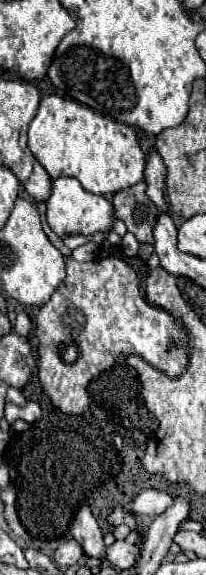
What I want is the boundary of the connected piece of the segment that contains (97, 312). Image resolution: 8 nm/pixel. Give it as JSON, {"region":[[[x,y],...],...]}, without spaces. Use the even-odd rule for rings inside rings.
{"region":[[[113,254],[103,256],[88,263],[66,257],[66,279],[50,301],[40,307],[36,319],[36,337],[40,341],[38,379],[50,401],[70,415],[88,409],[90,379],[110,369],[120,353],[136,353],[168,377],[178,377],[188,367],[190,341],[182,323],[172,313],[142,299],[136,273],[124,259],[109,257]],[[70,343],[78,345],[80,357],[76,363],[66,365],[60,359],[60,349]]]}

